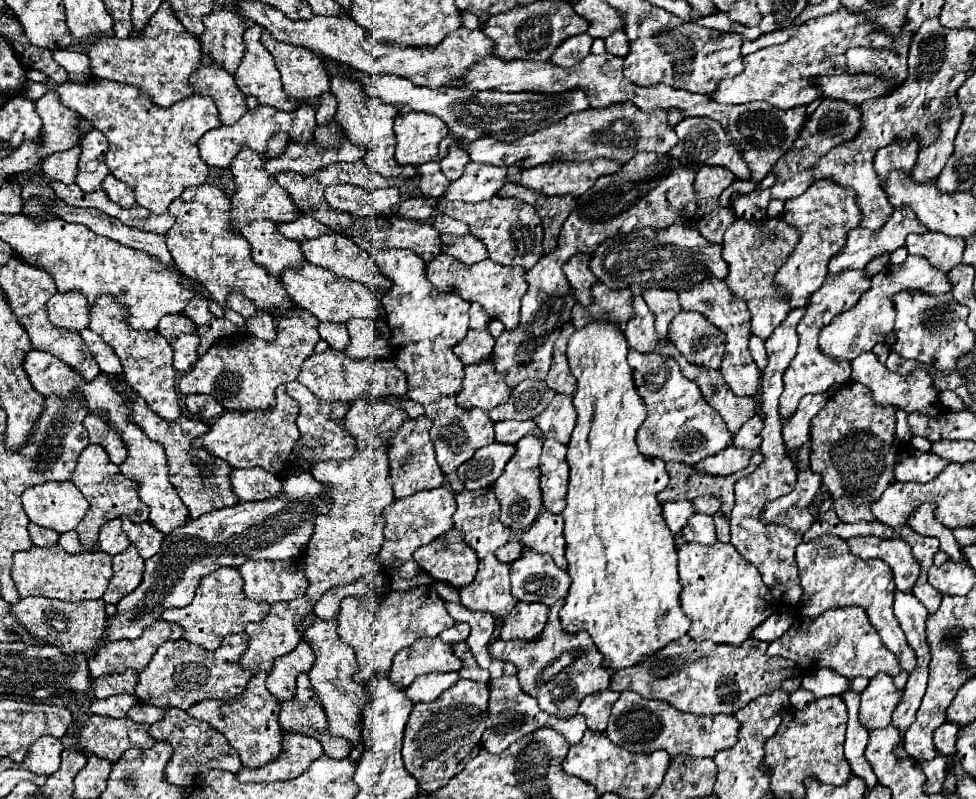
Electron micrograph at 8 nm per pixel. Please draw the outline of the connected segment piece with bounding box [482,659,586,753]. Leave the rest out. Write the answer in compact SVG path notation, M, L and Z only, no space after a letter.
M494 659L488 667L488 671L490 671L490 681L488 681L488 685L490 685L490 711L488 711L488 719L486 719L486 731L482 735L482 745L486 751L502 753L516 739L520 739L522 735L528 735L530 731L536 731L538 727L554 727L554 731L564 735L572 745L576 745L582 739L582 735L586 731L586 723L584 723L582 715L574 715L570 719L558 719L558 717L546 715L538 707L538 701L534 697L526 695L518 687L516 667L512 663Z

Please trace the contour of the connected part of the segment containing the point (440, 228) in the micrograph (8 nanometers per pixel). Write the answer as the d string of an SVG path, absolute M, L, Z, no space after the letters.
M436 215L432 227L438 231L438 233L450 233L450 235L466 235L470 229L466 223L462 221L456 221L448 215Z

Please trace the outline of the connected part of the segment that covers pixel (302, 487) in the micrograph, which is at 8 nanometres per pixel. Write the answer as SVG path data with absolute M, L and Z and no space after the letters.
M304 471L302 475L286 477L284 493L276 499L238 503L238 507L226 507L226 509L218 509L214 513L206 513L206 515L202 515L202 519L190 519L186 523L186 527L174 529L170 535L164 537L162 551L146 561L142 583L116 605L118 611L114 617L108 619L108 629L106 629L106 637L102 639L102 645L108 641L118 641L118 639L134 639L134 637L142 635L146 625L158 621L164 609L186 607L194 599L200 579L220 567L226 567L226 565L240 567L242 563L246 563L250 559L280 559L282 561L282 559L292 559L292 557L302 555L302 551L306 549L306 545L310 541L316 517L328 511L328 507L324 505L324 499L320 497L320 493L324 493L324 491L326 491L326 487L322 483L314 481L308 471Z

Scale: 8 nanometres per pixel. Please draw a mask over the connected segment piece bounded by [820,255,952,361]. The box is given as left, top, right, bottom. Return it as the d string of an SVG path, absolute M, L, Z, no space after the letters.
M908 255L908 259L898 267L898 265L888 265L882 273L874 275L872 279L872 289L866 291L866 295L862 295L862 299L842 311L840 315L836 315L820 333L820 351L828 357L832 357L834 361L852 361L856 359L860 353L864 351L872 351L872 347L876 343L882 343L882 339L886 337L886 331L890 331L894 327L894 307L892 307L892 295L896 295L902 289L920 289L926 291L928 295L942 295L948 293L952 289L950 277L946 271L938 271L936 267L932 267L928 263L926 257L912 257Z

